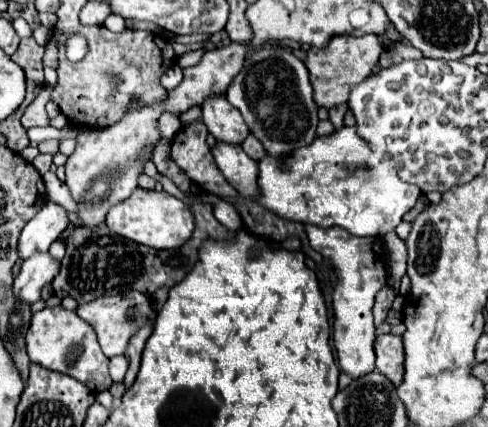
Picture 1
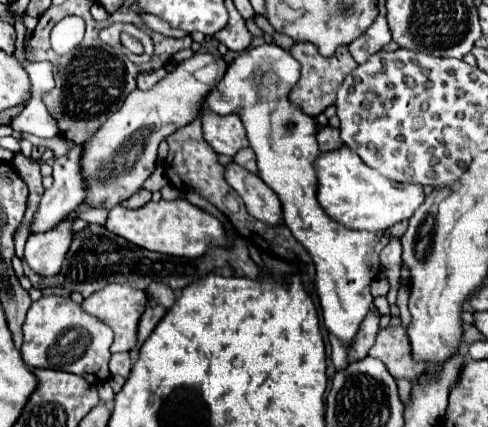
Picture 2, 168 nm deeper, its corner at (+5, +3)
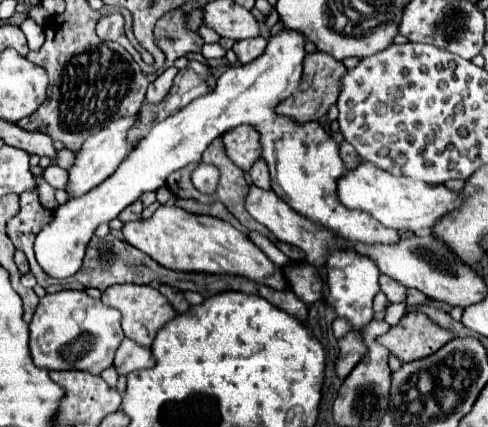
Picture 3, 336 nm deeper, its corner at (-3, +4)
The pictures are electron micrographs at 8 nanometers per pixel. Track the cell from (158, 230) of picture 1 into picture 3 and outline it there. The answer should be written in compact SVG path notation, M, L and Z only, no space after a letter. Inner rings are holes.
M160 205L150 219L124 223L124 239L156 259L160 265L174 271L202 271L202 273L232 273L252 281L260 281L274 289L286 289L282 269L276 265L238 229L228 221L210 215L194 215L180 207ZM278 271L278 273L276 273Z

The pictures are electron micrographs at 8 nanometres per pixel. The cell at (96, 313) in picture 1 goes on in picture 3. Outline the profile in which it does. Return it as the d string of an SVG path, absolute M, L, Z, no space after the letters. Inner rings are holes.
M118 283L114 287L108 287L102 293L102 303L108 307L114 307L122 313L122 329L124 335L128 339L132 339L134 343L142 345L142 347L150 347L158 329L168 323L170 319L176 317L176 311L172 309L172 305L166 301L166 297L150 287L150 285L134 285L134 283Z

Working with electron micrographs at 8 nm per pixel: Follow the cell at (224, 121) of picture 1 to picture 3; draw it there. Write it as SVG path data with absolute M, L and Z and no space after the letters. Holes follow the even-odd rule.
M240 125L222 135L226 155L244 171L248 171L252 163L260 157L262 149L260 149L258 139L260 139L258 131L252 129L250 125Z

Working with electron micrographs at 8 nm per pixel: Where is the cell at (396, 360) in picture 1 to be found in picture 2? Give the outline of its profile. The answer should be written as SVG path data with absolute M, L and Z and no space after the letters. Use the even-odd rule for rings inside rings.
M388 326L380 330L370 348L370 356L382 360L394 378L416 380L424 372L424 362L418 364L412 358L410 338L404 326Z

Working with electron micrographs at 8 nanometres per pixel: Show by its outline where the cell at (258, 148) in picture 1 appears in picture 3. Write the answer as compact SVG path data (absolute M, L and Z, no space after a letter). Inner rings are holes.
M258 159L252 169L250 169L250 179L254 185L262 187L262 189L270 189L270 175L268 175L268 165L264 163L264 159Z

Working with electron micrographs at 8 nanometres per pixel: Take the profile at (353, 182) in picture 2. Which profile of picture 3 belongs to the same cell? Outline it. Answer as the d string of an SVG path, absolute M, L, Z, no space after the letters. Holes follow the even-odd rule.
M360 161L360 167L346 171L340 177L338 199L348 209L360 209L370 213L384 227L392 227L398 231L408 229L414 233L420 229L430 229L444 213L456 209L458 205L456 193L448 191L444 185L430 185L406 175L392 175L364 161Z

